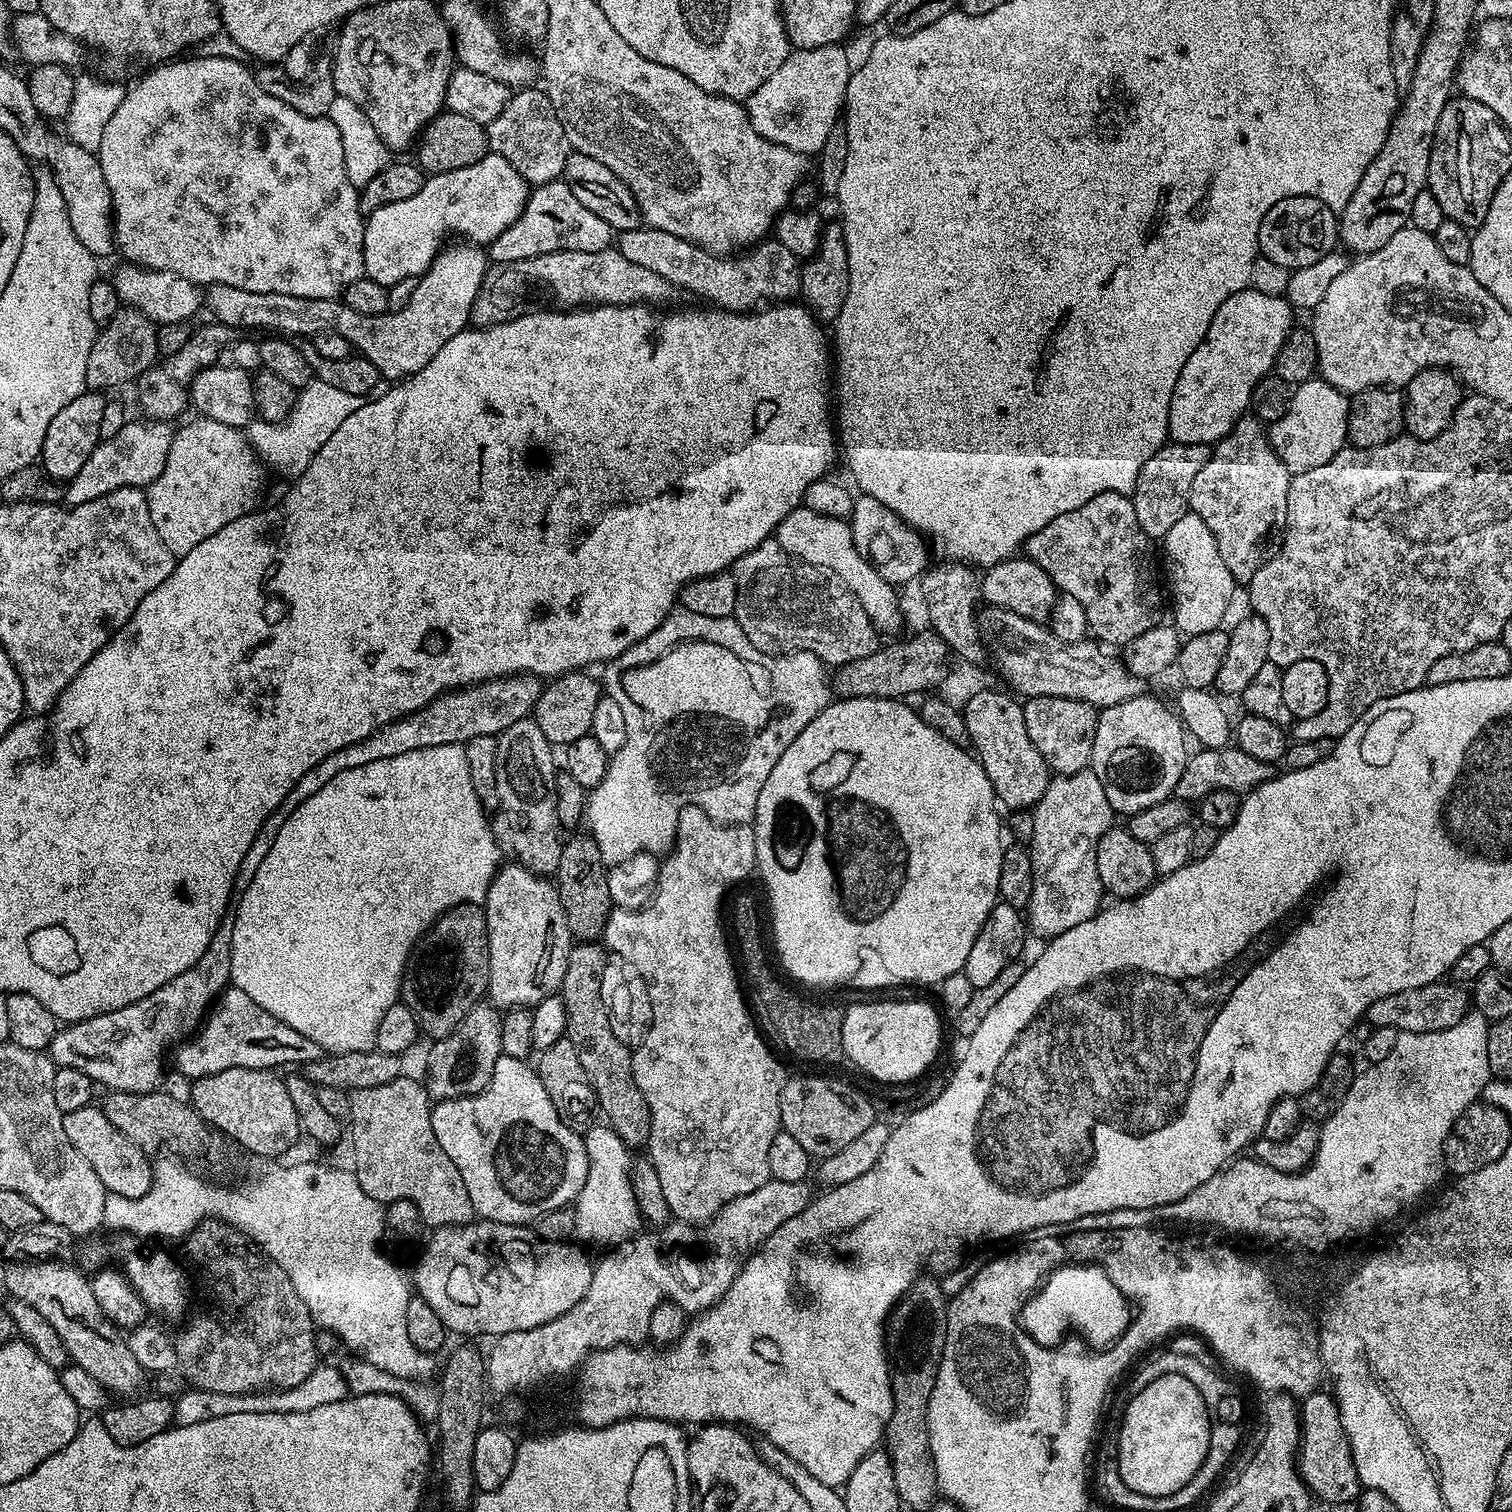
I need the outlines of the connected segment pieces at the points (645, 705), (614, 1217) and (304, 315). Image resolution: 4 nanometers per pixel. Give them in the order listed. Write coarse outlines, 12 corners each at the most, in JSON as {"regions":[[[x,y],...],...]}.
{"regions":[[[683,610],[605,663],[583,819],[608,866],[678,810],[751,825],[834,696],[813,652]],[[607,1126],[583,1137],[575,1235],[615,1246],[642,1228],[630,1148]],[[452,242],[402,310],[213,284],[202,304],[228,328],[284,338],[342,334],[388,382],[469,327],[490,267]]]}

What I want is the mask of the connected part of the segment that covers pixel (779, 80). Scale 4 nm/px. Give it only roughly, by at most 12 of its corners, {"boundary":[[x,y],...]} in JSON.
{"boundary":[[840,44],[789,51],[747,98],[754,130],[819,154],[850,64]]}

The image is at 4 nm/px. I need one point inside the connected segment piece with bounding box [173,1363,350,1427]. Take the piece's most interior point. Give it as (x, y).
(325, 1385)

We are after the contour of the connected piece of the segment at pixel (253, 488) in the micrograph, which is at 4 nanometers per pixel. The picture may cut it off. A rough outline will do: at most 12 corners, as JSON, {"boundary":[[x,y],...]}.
{"boundary":[[175,429],[146,489],[177,558],[259,500],[262,461],[241,429]]}

